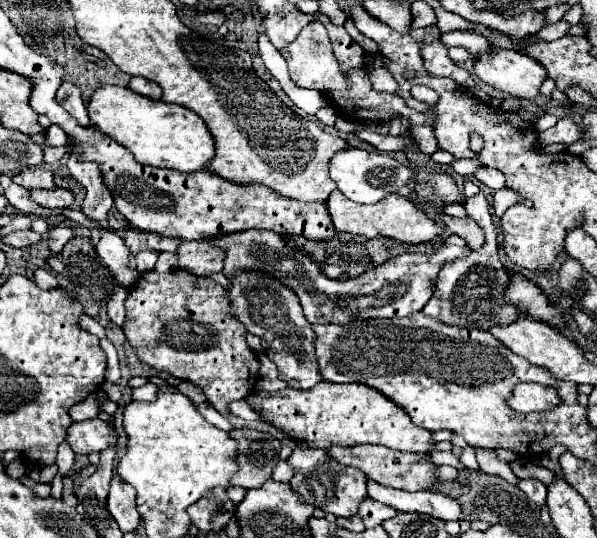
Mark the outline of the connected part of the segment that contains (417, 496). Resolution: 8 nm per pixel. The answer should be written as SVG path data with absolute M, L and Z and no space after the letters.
M367 480L367 492L371 494L371 498L377 498L387 506L395 506L399 512L421 512L445 522L461 520L461 514L463 514L459 500L433 490L405 492L405 490L385 488L373 480Z

